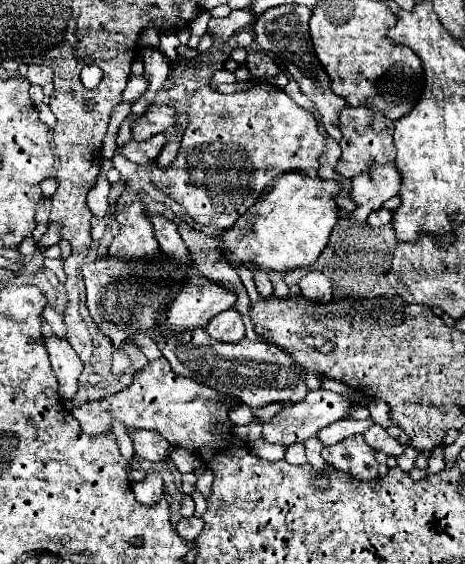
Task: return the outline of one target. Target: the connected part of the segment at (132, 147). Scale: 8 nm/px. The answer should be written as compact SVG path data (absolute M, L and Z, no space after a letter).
M159 133L153 139L147 139L147 141L127 143L125 147L121 147L121 155L125 155L129 161L133 161L137 165L145 165L145 163L157 159L163 145L165 145L165 135Z

